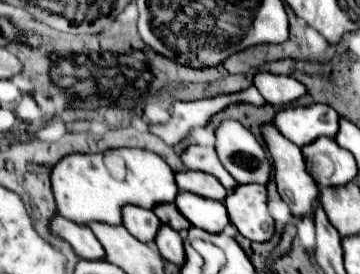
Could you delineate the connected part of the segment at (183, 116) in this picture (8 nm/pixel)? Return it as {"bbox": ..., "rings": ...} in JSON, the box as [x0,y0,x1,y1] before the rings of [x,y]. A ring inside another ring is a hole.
{"bbox":[150,87,266,147],"rings":[[[248,87],[246,91],[240,93],[220,95],[202,101],[188,101],[188,103],[176,101],[172,107],[172,119],[164,125],[150,125],[150,131],[158,135],[164,143],[174,147],[180,141],[184,141],[192,129],[206,127],[212,115],[224,111],[224,107],[230,107],[232,103],[252,103],[256,107],[266,105],[264,97],[258,93],[256,87]]]}

